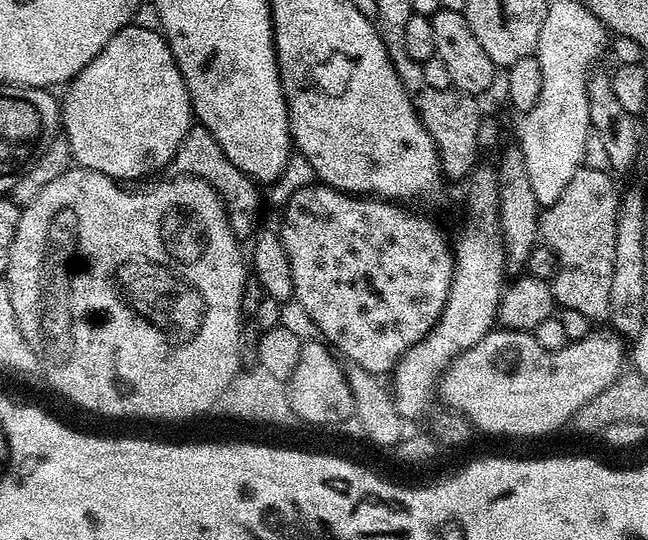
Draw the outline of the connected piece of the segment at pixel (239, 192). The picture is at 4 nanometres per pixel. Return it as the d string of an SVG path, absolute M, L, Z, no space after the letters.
M198 122L193 123L188 129L188 133L182 138L178 150L172 155L170 165L173 173L180 176L194 176L197 180L205 180L213 190L220 195L220 200L224 203L224 210L228 214L228 225L236 239L241 242L248 242L257 235L258 227L256 223L260 220L260 198L262 202L262 192L259 192L257 181L251 180L226 154L222 154L222 146L214 142L210 130L206 130Z

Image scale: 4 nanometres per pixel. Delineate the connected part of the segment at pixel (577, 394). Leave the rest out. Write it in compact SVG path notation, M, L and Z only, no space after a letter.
M500 326L485 334L478 343L467 348L461 356L455 356L452 359L452 364L444 371L443 377L438 385L438 400L439 403L444 403L441 405L445 409L458 412L469 420L477 433L489 432L492 436L548 436L551 432L558 431L567 420L569 423L569 421L575 418L578 410L582 410L582 406L586 406L590 402L590 398L594 398L594 394L602 394L602 390L606 390L606 386L613 384L620 376L625 364L625 341L611 330L605 330L605 332L593 330L589 332L586 338L573 340L566 346L562 346L562 350L542 350L542 346L538 346L538 342L532 337L531 331L516 331Z

